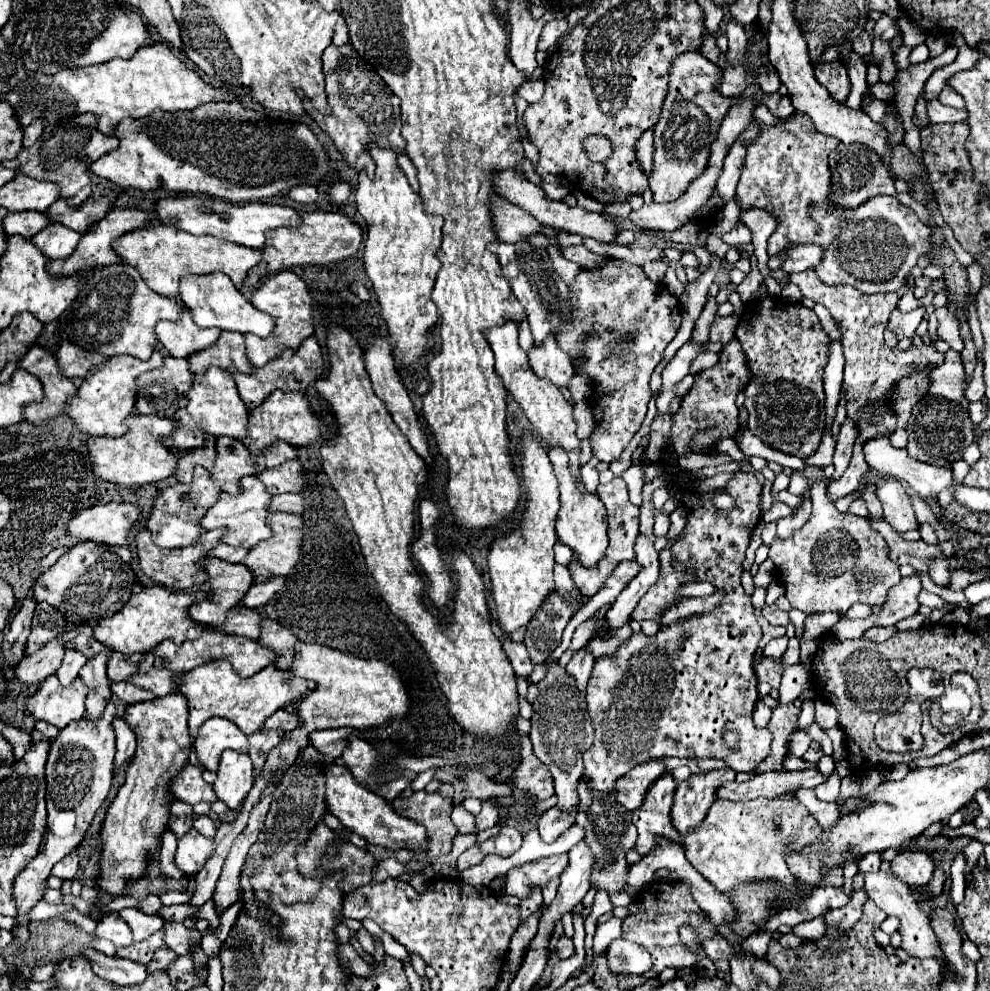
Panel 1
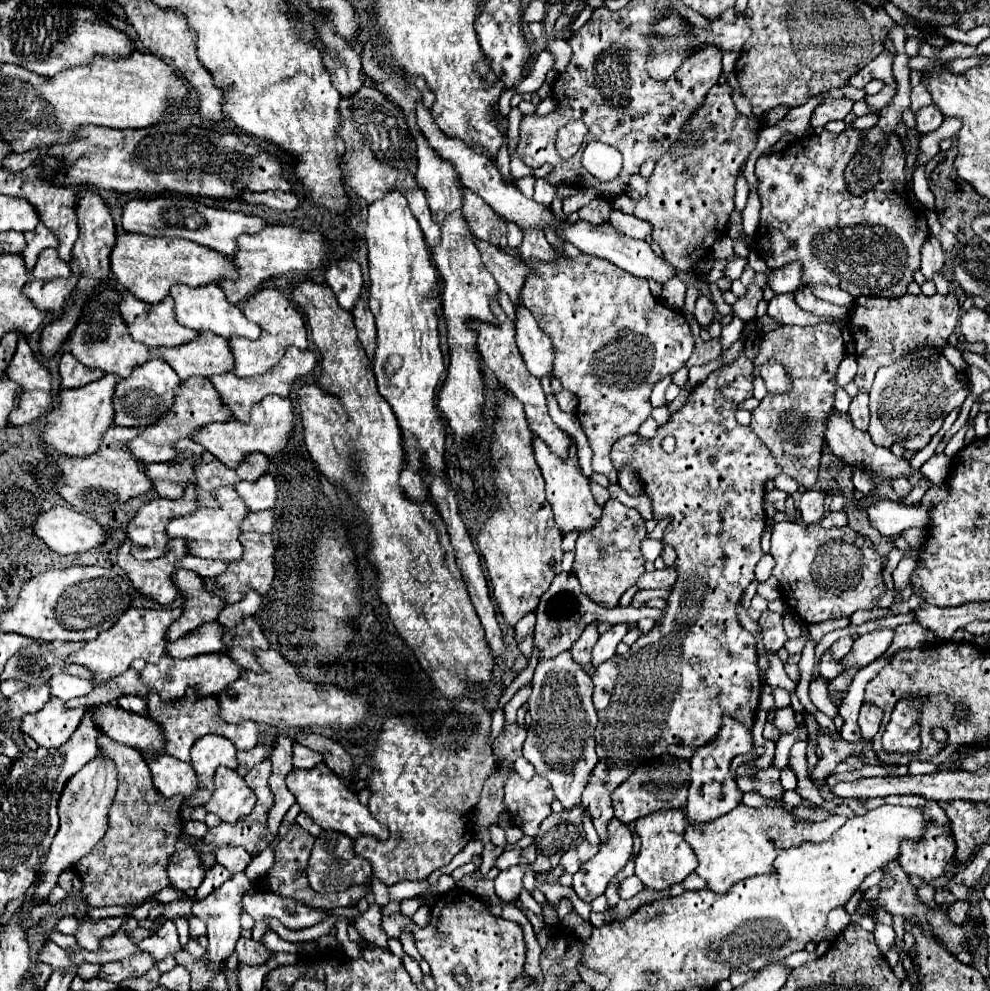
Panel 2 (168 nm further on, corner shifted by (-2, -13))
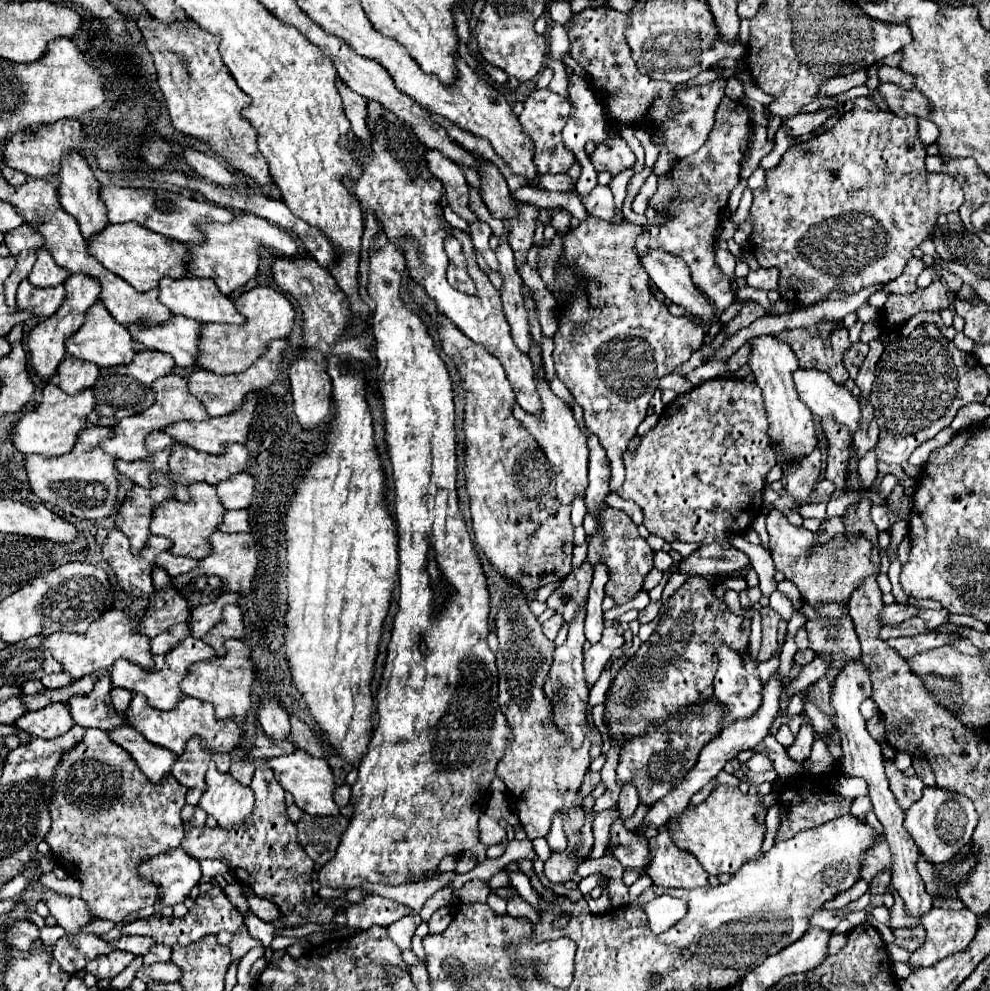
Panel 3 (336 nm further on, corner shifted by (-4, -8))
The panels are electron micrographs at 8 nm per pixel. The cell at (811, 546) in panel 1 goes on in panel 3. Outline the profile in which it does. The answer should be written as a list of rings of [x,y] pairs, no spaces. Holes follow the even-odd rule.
[[[771,509],[767,513],[767,531],[771,537],[775,569],[779,569],[785,579],[797,585],[801,597],[807,599],[811,607],[817,607],[817,603],[821,601],[847,603],[853,589],[857,589],[865,577],[875,573],[869,559],[871,543],[865,537],[847,539],[845,535],[841,535],[823,547],[813,547],[813,539],[817,537],[817,533],[811,533],[805,527],[793,527],[777,509]]]

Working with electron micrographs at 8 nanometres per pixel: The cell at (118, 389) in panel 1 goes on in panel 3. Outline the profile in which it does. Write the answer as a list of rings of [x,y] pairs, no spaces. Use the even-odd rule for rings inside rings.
[[[47,383],[43,387],[43,395],[41,401],[37,403],[37,407],[33,411],[27,411],[9,431],[9,437],[15,445],[15,449],[19,449],[25,455],[31,453],[39,453],[43,457],[53,457],[53,455],[65,455],[73,449],[77,433],[81,429],[85,429],[87,423],[87,415],[95,409],[95,395],[91,389],[83,391],[81,395],[67,395],[63,393],[57,385]]]

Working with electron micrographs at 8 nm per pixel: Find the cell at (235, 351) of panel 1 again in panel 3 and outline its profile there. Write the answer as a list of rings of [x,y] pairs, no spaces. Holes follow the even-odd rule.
[[[171,315],[171,321],[167,321],[167,325],[147,329],[143,329],[143,325],[129,325],[127,329],[133,333],[135,341],[143,343],[147,349],[169,353],[179,367],[195,367],[201,331],[199,321]]]

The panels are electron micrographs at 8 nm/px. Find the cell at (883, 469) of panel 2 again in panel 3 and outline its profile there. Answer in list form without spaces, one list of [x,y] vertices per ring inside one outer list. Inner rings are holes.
[[[799,367],[793,373],[793,381],[795,381],[795,389],[799,393],[799,399],[811,409],[813,415],[835,417],[835,421],[847,425],[851,433],[855,433],[859,429],[859,401],[857,401],[857,397],[853,397],[843,385],[837,385],[827,373],[817,371],[817,369],[801,369]]]

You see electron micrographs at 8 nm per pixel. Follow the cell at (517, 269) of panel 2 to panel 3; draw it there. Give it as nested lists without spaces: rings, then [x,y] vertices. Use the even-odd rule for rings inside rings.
[[[469,223],[469,237],[471,237],[475,249],[483,255],[485,263],[497,271],[499,263],[495,259],[495,253],[489,249],[489,225],[487,223]]]

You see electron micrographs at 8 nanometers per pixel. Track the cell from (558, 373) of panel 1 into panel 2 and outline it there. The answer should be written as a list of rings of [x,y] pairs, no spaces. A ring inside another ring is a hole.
[[[519,304],[517,308],[515,326],[517,326],[517,336],[515,336],[517,346],[527,364],[527,370],[539,380],[549,376],[553,372],[553,358],[555,358],[553,344],[549,336],[537,326],[535,318],[523,304]]]

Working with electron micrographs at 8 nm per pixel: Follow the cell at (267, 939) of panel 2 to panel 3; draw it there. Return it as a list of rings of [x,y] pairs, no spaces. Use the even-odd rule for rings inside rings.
[[[241,925],[241,927],[233,933],[233,939],[231,939],[231,943],[229,943],[233,963],[239,963],[241,957],[243,957],[249,949],[253,949],[253,947],[257,947],[257,945],[261,945],[261,941],[259,941],[259,939],[253,939],[253,937],[249,935],[246,925]]]

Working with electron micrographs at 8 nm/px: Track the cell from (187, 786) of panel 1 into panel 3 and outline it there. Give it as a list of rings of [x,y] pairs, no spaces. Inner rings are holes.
[[[121,725],[119,729],[107,731],[111,741],[127,749],[127,753],[135,759],[139,769],[149,777],[151,783],[157,783],[165,777],[165,773],[171,771],[171,765],[177,761],[177,755],[151,745],[147,739],[143,739],[131,725]]]

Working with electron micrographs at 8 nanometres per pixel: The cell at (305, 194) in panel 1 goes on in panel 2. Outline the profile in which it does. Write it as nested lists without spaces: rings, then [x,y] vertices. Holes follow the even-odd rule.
[[[269,190],[269,192],[247,192],[243,194],[243,200],[249,204],[263,204],[281,212],[291,212],[299,208],[299,198],[293,192],[281,192],[281,190]]]

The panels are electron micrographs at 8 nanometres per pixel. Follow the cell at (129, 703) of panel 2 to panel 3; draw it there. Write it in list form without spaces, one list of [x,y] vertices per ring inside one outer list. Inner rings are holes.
[[[111,689],[111,703],[113,703],[113,709],[117,713],[125,713],[129,703],[131,703],[131,697],[133,693],[127,691],[127,689]]]

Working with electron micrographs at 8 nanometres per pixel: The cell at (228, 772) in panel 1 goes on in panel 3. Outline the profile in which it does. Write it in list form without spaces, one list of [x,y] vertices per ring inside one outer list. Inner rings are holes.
[[[209,765],[207,789],[199,799],[199,807],[215,817],[219,827],[237,827],[251,813],[253,803],[255,795],[249,787],[239,785],[229,773],[219,773],[215,765]]]

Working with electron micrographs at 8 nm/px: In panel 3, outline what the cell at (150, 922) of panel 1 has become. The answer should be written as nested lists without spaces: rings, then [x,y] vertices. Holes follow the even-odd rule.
[[[75,933],[75,935],[65,935],[55,943],[53,957],[63,967],[63,971],[73,975],[75,971],[85,969],[87,961],[99,955],[105,955],[109,951],[113,951],[113,947],[101,937],[91,935],[91,933],[89,935]]]

